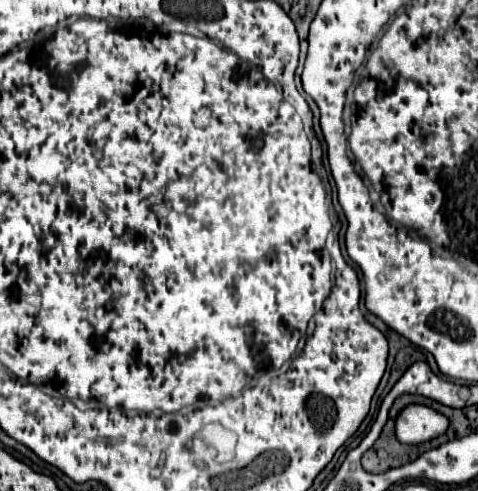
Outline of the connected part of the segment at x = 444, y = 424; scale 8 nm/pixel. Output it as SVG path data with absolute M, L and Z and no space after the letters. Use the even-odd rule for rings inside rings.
M407 404L395 420L395 436L401 444L423 444L449 430L449 418L425 404Z

